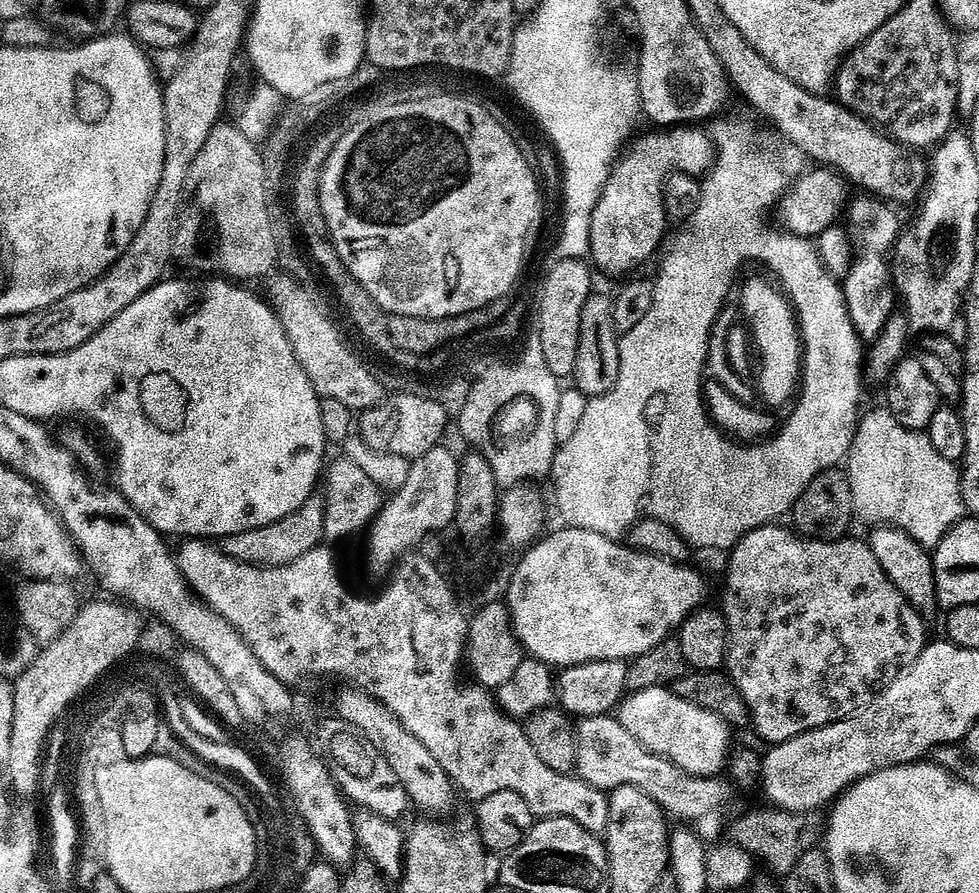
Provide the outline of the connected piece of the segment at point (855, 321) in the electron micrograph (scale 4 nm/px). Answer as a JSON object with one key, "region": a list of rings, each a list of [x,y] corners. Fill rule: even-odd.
{"region":[[[864,198],[860,204],[860,216],[852,216],[848,220],[850,240],[858,249],[858,255],[853,259],[852,268],[843,277],[844,300],[843,307],[848,309],[853,326],[861,341],[875,342],[880,332],[888,324],[888,319],[898,308],[898,292],[894,287],[894,272],[890,260],[884,255],[893,251],[894,245],[902,235],[900,216],[891,203],[879,198]],[[852,227],[852,232],[851,228]],[[897,304],[897,308],[896,308]]]}

